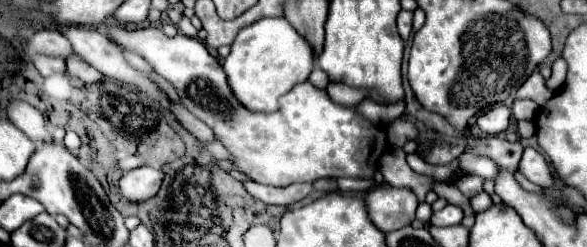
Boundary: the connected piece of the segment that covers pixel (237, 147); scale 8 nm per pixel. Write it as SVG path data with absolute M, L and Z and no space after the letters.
M111 25L109 37L121 47L145 57L159 75L171 81L183 105L213 129L215 139L233 153L239 171L257 183L287 187L321 177L373 177L375 157L379 159L387 149L385 131L379 125L357 115L353 107L335 105L325 91L315 89L309 81L289 91L287 115L249 113L235 103L219 61L209 55L199 39L181 33L167 37L157 27L129 31L119 25Z

